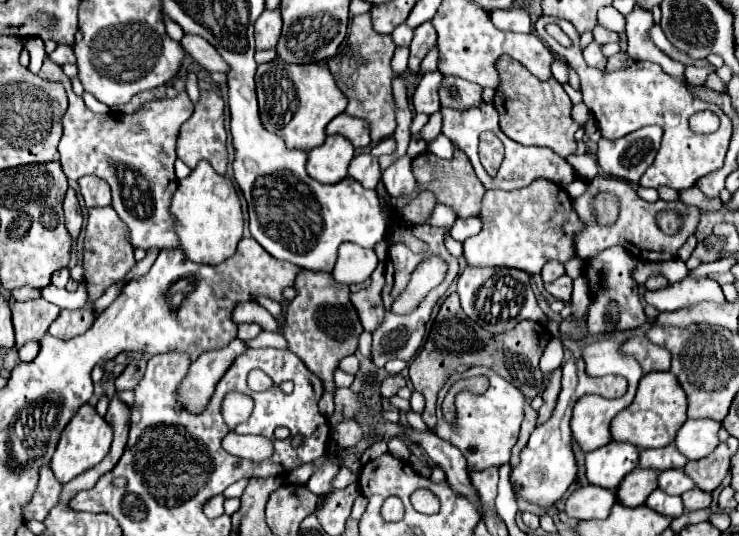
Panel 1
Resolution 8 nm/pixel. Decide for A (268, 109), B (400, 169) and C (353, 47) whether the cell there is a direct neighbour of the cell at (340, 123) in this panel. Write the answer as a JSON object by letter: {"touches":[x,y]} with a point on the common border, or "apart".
{"A":{"touches":[331,120]},"B":"apart","C":{"touches":[363,119]}}

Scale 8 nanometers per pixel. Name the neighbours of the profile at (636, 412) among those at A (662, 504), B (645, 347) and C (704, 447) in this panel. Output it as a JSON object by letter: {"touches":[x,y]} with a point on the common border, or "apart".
{"A":"apart","B":{"touches":[656,370]},"C":{"touches":[678,429]}}

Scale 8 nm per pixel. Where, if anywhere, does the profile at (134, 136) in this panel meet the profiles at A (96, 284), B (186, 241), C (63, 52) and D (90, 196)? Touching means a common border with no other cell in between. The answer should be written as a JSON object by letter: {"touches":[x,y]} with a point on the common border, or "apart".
{"A":{"touches":[124,226]},"B":{"touches":[173,216]},"C":{"touches":[55,61]},"D":{"touches":[101,179]}}

